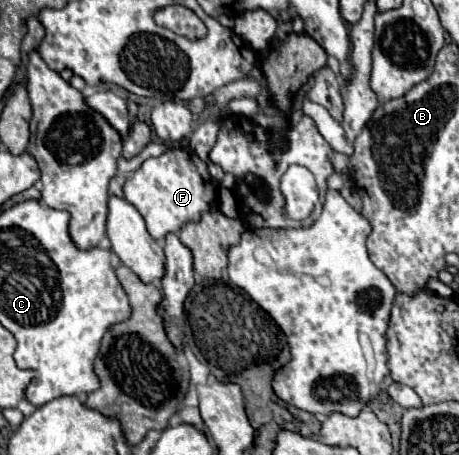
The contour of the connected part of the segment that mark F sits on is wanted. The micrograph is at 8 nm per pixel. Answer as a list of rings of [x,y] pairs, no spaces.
[[[181,147],[167,149],[167,153],[163,153],[159,157],[145,159],[143,165],[125,181],[123,191],[125,191],[125,201],[131,203],[141,213],[141,217],[147,223],[147,231],[155,241],[161,241],[167,233],[179,233],[185,223],[199,221],[201,213],[209,211],[215,201],[215,185],[207,173],[207,165]]]

